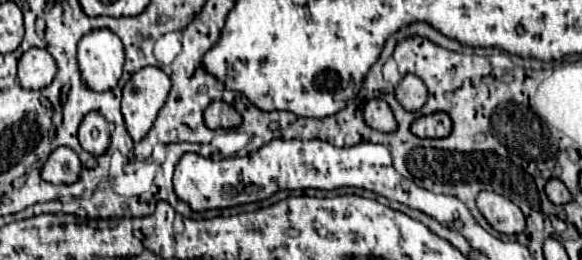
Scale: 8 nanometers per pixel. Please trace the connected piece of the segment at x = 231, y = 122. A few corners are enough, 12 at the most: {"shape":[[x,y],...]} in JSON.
{"shape":[[226,102],[204,112],[208,128],[238,128],[242,116]]}

